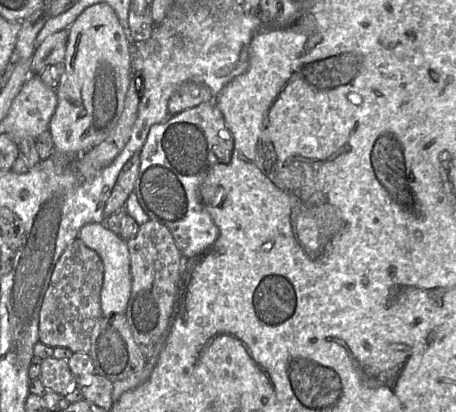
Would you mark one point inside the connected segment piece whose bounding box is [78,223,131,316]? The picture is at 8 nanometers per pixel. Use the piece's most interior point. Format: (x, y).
(116, 288)

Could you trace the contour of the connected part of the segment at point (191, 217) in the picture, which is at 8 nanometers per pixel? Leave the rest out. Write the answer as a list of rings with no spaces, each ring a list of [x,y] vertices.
[[[213,101],[205,102],[196,107],[184,110],[174,116],[169,117],[169,119],[167,119],[165,122],[152,125],[149,129],[145,143],[143,144],[140,150],[140,166],[137,179],[135,181],[134,192],[137,196],[140,206],[142,207],[144,212],[149,216],[149,218],[153,221],[163,224],[169,229],[174,238],[176,246],[178,247],[184,258],[191,258],[201,253],[206,248],[211,246],[219,236],[219,229],[214,223],[213,219],[211,218],[209,212],[206,210],[206,207],[201,200],[200,187],[203,184],[208,171],[215,164],[230,162],[232,157],[233,146],[233,136],[225,124],[221,111],[218,109],[218,107]]]

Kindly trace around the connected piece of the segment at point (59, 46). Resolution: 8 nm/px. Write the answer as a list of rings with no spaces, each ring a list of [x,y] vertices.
[[[68,30],[50,35],[39,45],[31,59],[31,75],[40,75],[50,65],[63,64],[68,42]]]

